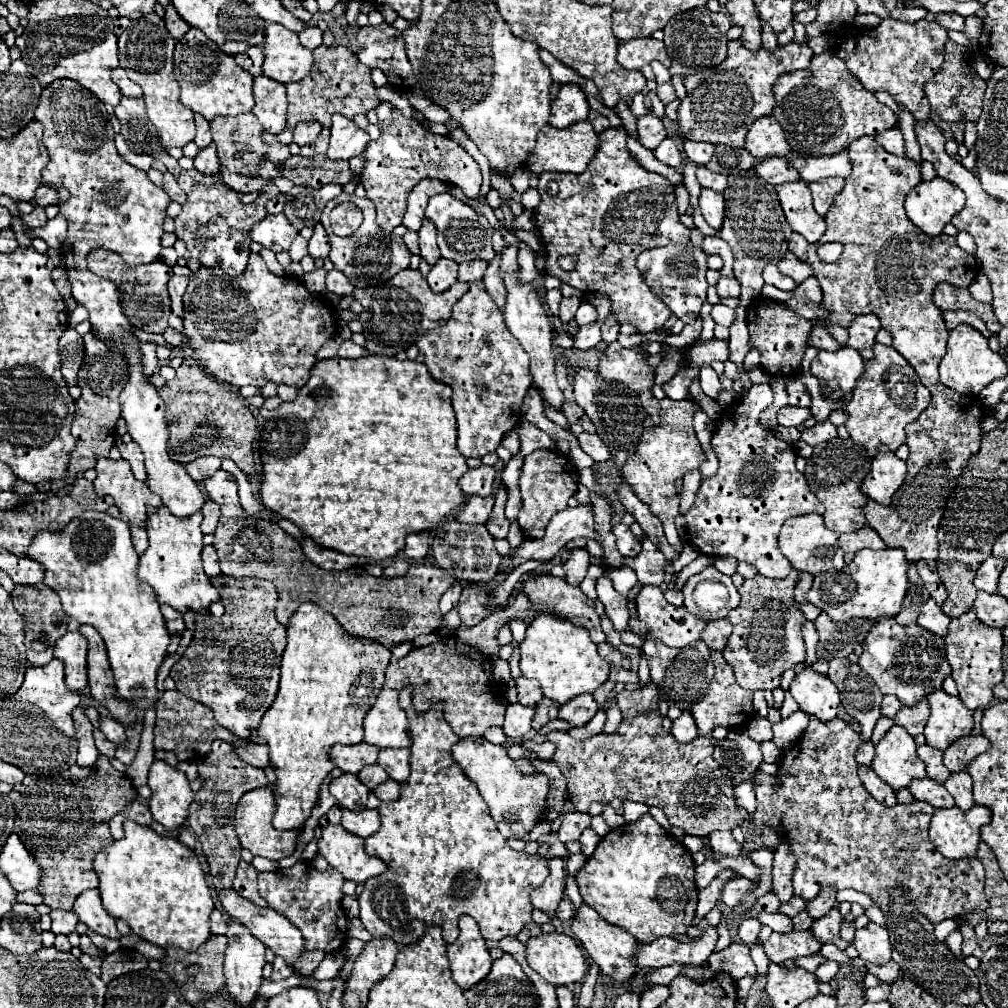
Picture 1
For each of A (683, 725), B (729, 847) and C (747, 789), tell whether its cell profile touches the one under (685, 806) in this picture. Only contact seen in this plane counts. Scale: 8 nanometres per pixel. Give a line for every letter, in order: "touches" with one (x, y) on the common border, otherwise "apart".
A: touches (681, 741)
B: touches (719, 830)
C: touches (738, 804)

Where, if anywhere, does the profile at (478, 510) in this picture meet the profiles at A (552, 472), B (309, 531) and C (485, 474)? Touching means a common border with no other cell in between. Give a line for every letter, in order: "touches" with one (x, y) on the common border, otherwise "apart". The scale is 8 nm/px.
A: apart
B: touches (462, 505)
C: touches (478, 495)

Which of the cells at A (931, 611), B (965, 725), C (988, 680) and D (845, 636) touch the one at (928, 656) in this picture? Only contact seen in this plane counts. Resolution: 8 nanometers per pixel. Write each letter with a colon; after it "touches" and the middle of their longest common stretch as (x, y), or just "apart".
A: touches (929, 630)
B: touches (931, 691)
C: touches (946, 656)
D: touches (868, 632)

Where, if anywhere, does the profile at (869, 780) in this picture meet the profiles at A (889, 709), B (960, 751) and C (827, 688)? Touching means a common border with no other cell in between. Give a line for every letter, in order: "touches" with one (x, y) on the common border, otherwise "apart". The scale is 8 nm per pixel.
A: apart
B: apart
C: apart

